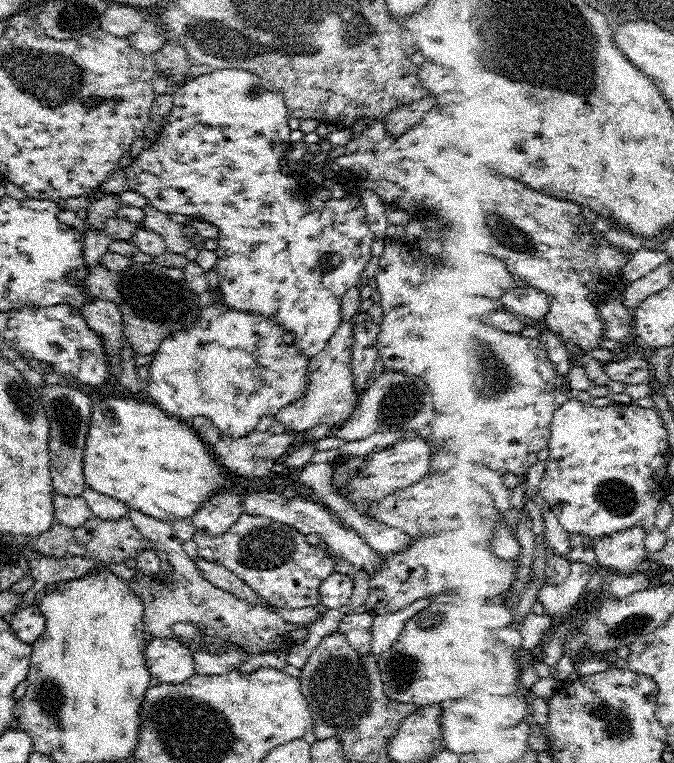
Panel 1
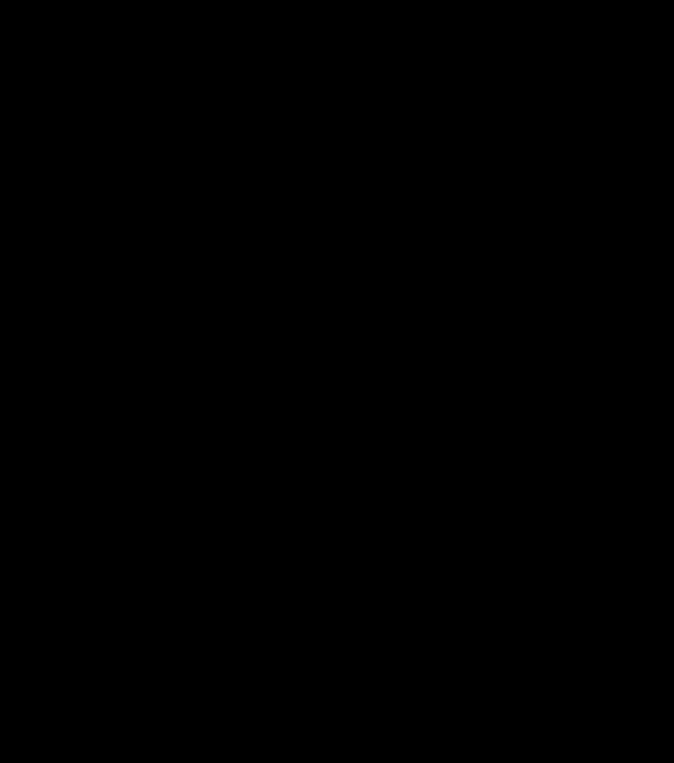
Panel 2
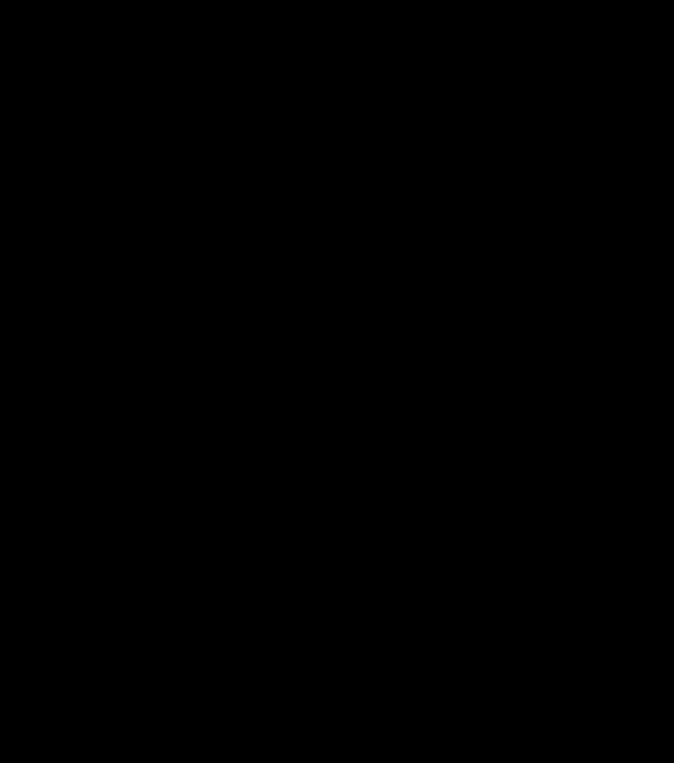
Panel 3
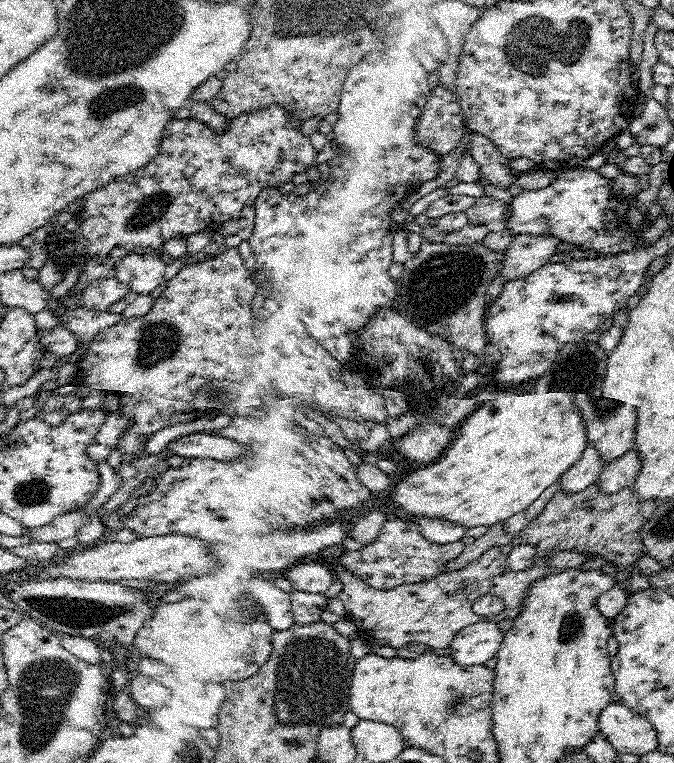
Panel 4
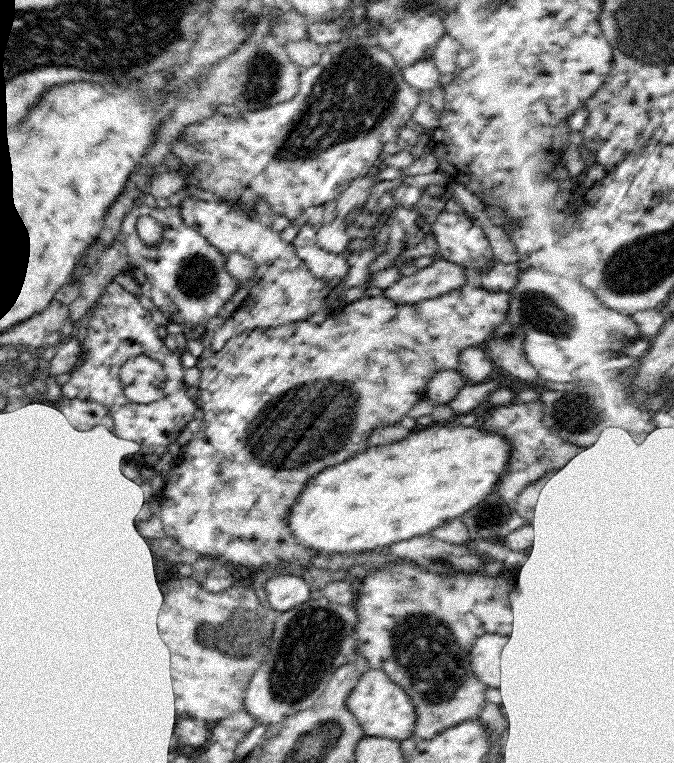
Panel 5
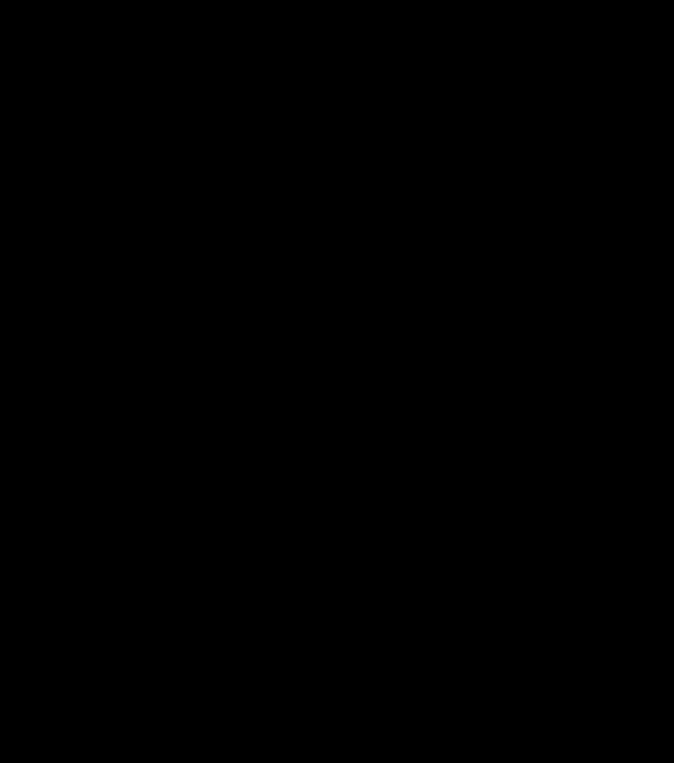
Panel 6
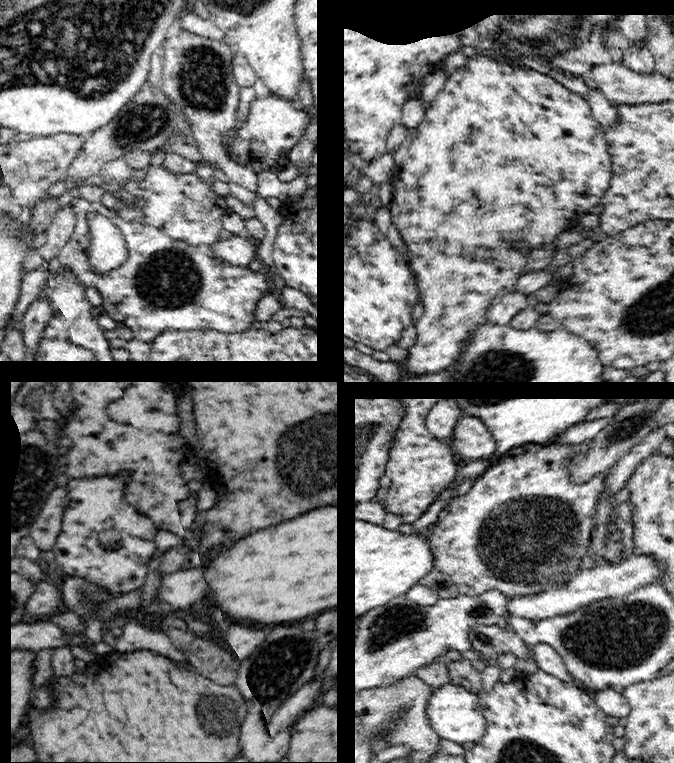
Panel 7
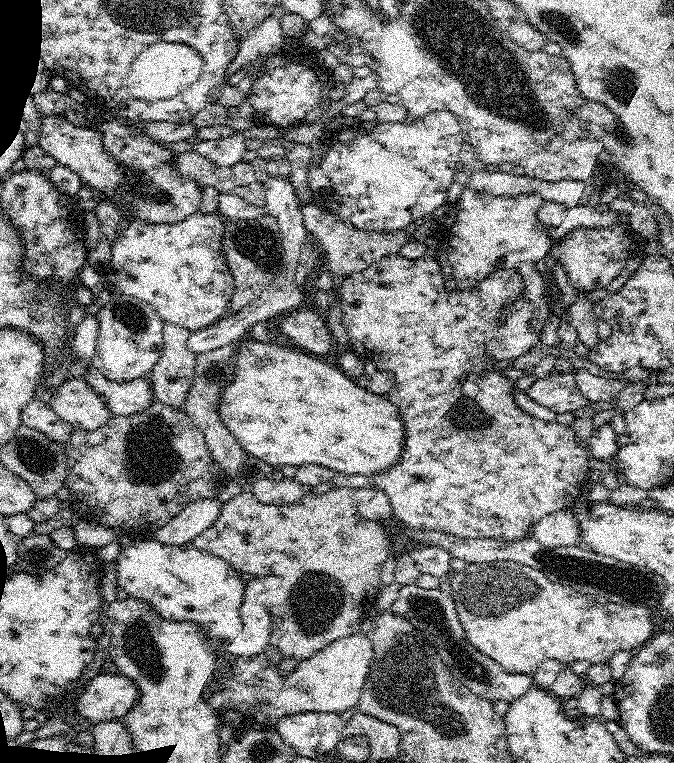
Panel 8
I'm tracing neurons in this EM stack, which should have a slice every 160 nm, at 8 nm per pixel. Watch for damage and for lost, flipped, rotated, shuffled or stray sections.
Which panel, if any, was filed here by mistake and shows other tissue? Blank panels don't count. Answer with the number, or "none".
none

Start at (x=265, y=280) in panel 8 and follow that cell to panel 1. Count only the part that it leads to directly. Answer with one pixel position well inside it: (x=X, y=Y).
(x=152, y=299)

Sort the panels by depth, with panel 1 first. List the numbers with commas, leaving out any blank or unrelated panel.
1, 4, 8, 5, 7

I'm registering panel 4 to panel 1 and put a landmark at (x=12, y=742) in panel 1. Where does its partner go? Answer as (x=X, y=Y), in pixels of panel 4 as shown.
(x=627, y=713)

